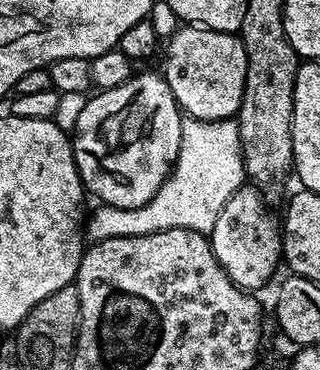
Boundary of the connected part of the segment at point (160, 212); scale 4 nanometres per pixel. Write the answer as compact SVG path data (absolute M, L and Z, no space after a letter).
M185 116L182 120L182 143L178 159L171 173L158 187L154 199L142 207L123 209L113 205L97 204L86 221L86 237L95 243L119 237L154 235L158 231L189 229L211 234L222 207L245 184L246 174L242 147L235 120L199 121Z

